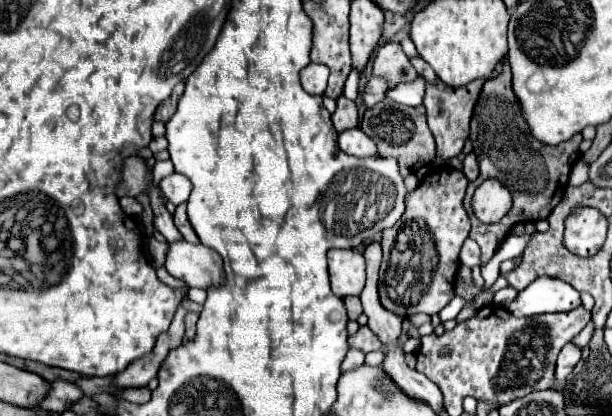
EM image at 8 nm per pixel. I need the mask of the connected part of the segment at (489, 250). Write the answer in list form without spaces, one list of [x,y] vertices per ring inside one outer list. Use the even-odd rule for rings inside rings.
[[[506,65],[502,75],[488,79],[482,87],[482,93],[480,93],[480,99],[478,99],[478,105],[474,109],[474,117],[470,123],[470,141],[478,157],[480,175],[476,181],[468,185],[464,205],[472,221],[470,239],[474,239],[480,245],[482,265],[484,265],[492,259],[492,255],[498,251],[498,247],[504,243],[504,239],[508,237],[510,229],[516,223],[548,219],[552,209],[562,201],[562,193],[568,185],[568,175],[572,171],[572,165],[580,157],[578,145],[582,141],[582,135],[578,133],[570,141],[556,145],[556,147],[548,147],[548,145],[542,145],[540,141],[534,141],[534,137],[530,137],[530,131],[526,129],[526,123],[522,121],[518,101],[510,89],[510,67]],[[548,157],[550,157],[550,173],[548,173]],[[492,177],[498,179],[512,193],[514,205],[498,223],[488,225],[488,223],[482,223],[474,215],[472,195],[474,195],[474,185],[480,185],[482,181],[492,179]]]

